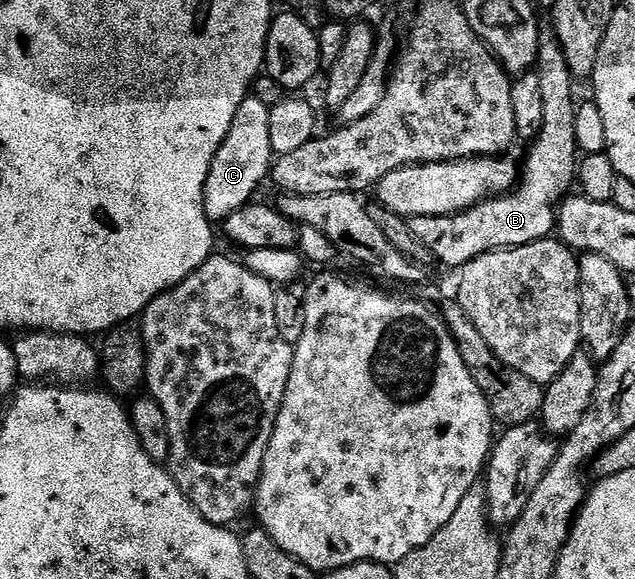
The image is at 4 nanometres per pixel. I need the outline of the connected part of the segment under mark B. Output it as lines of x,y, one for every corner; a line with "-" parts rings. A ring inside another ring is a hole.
552,25
541,26
541,39
537,45
537,64
535,67
539,81
543,88
543,128
539,136
528,143
525,154
525,166
520,167
519,181
508,194
499,194
495,198
486,198
484,202
476,202
471,208
461,210
457,214
447,216
419,216
408,219
411,236
431,252
431,256
438,263
445,266
460,268
484,254
493,250
514,250
516,246
526,246
532,242
543,242
554,233
557,224
557,211
565,201
569,190
574,189
577,182
577,168
579,165
579,151
575,140
575,112
578,103
573,102
573,85
575,79
567,68
567,58
563,56
563,48
559,44
557,34

